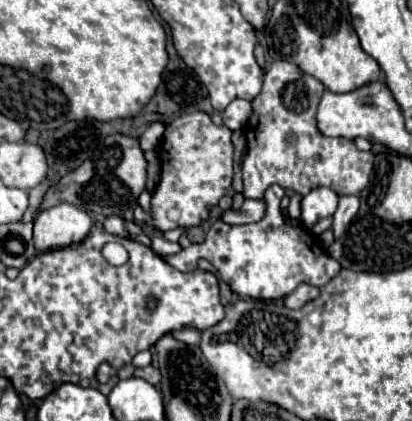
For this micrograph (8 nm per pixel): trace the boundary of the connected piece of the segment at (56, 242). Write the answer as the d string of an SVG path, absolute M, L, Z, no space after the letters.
M59 204L49 210L43 210L35 218L33 242L37 252L65 248L81 242L91 226L93 220L85 210L73 204Z

